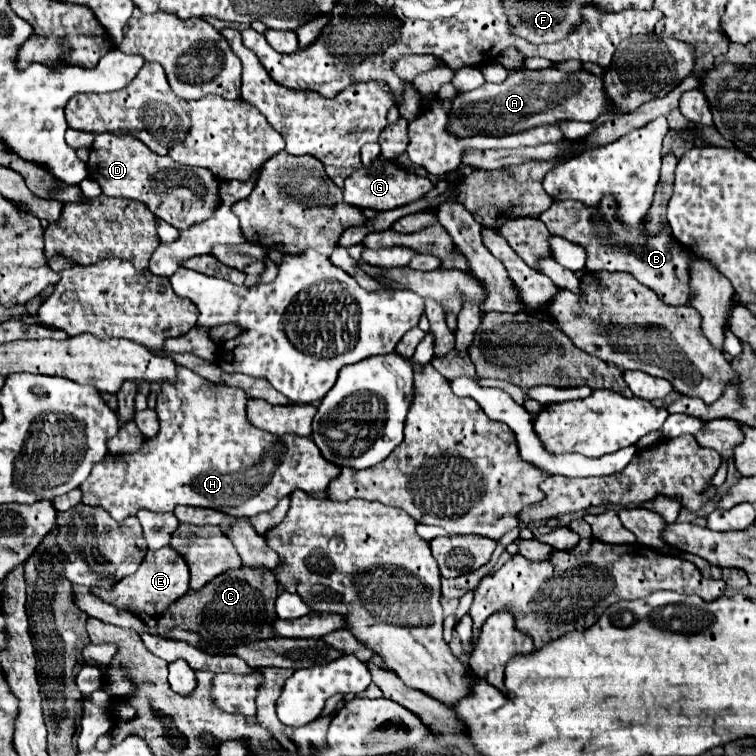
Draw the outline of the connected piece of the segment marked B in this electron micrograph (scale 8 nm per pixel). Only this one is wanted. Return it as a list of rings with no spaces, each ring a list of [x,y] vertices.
[[[605,196],[599,206],[587,206],[579,200],[553,202],[551,208],[539,216],[551,234],[579,244],[587,252],[587,270],[591,272],[629,272],[641,284],[653,288],[665,304],[681,306],[689,300],[689,264],[691,256],[685,246],[673,240],[671,230],[661,230],[655,236],[647,236],[645,218],[633,230],[627,230],[617,216],[617,202],[613,196]]]

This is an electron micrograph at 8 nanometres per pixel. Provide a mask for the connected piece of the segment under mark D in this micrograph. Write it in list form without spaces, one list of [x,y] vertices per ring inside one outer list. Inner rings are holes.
[[[97,136],[89,156],[89,176],[101,186],[103,194],[143,200],[147,208],[177,230],[187,230],[205,222],[221,204],[219,182],[205,168],[189,168],[189,172],[167,170],[161,156],[149,152],[141,140],[133,136]]]

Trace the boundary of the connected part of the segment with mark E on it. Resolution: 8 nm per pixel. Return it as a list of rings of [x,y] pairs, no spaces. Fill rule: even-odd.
[[[161,548],[155,552],[147,552],[145,560],[141,562],[141,568],[123,578],[119,584],[113,586],[113,592],[93,592],[95,596],[101,596],[101,600],[125,608],[125,610],[133,610],[133,608],[143,608],[143,612],[149,612],[149,616],[157,616],[159,612],[165,612],[165,608],[175,602],[177,598],[181,598],[185,592],[189,590],[189,568],[185,558],[173,550],[173,548]]]

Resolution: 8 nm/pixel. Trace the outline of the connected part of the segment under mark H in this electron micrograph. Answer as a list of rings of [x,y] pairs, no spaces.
[[[177,366],[175,382],[165,380],[157,394],[157,420],[159,432],[151,440],[143,440],[141,448],[133,454],[111,456],[107,454],[101,462],[91,468],[91,474],[85,482],[79,484],[83,492],[81,504],[99,506],[111,514],[115,522],[121,522],[129,516],[135,516],[137,510],[151,512],[173,512],[175,506],[197,506],[197,508],[213,508],[227,516],[255,516],[261,512],[269,512],[277,506],[281,498],[291,494],[293,490],[305,492],[323,492],[329,482],[339,476],[339,468],[329,464],[311,438],[301,438],[295,434],[275,436],[255,428],[247,420],[245,412],[247,394],[241,388],[231,388],[225,384],[215,384],[189,368]]]

